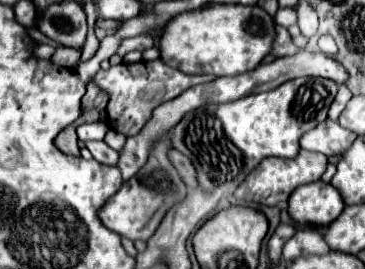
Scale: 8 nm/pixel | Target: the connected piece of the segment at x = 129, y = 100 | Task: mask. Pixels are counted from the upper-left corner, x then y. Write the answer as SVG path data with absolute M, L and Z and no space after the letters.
M154 59L154 61L138 61L132 65L120 63L116 67L110 67L108 71L100 69L92 81L110 93L106 113L111 127L126 137L131 137L140 133L144 123L150 119L154 107L178 97L186 87L194 87L198 83L206 83L212 79L214 77L210 75L186 75L178 69L168 67L162 59Z

